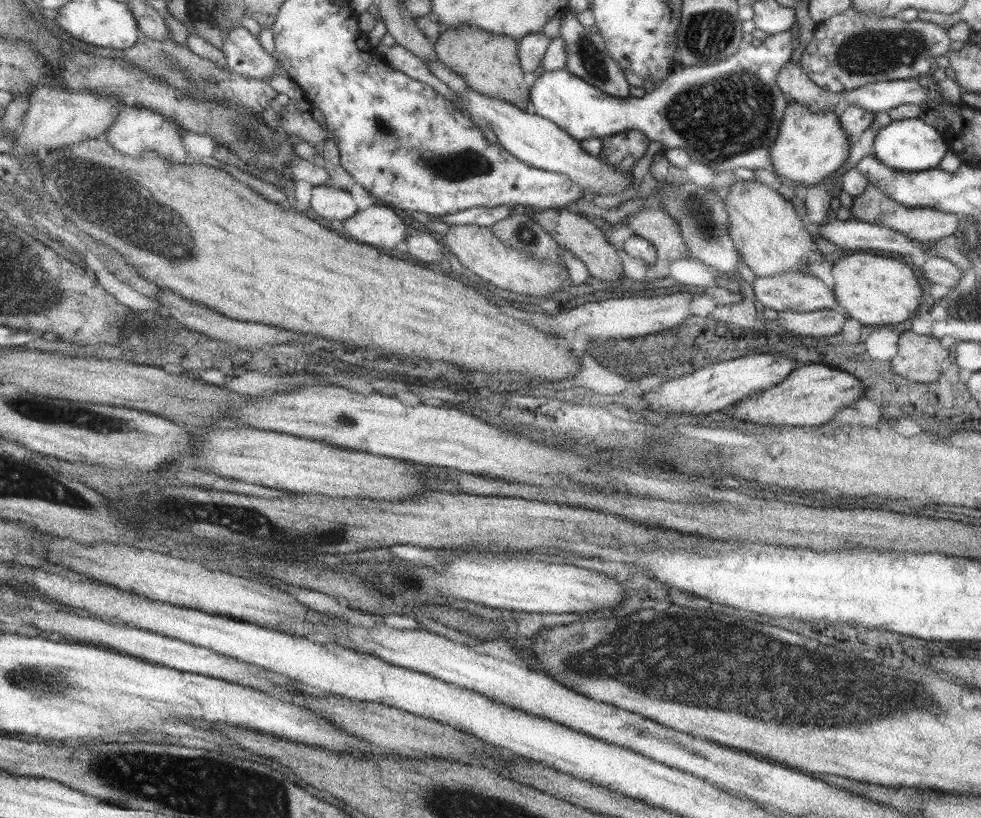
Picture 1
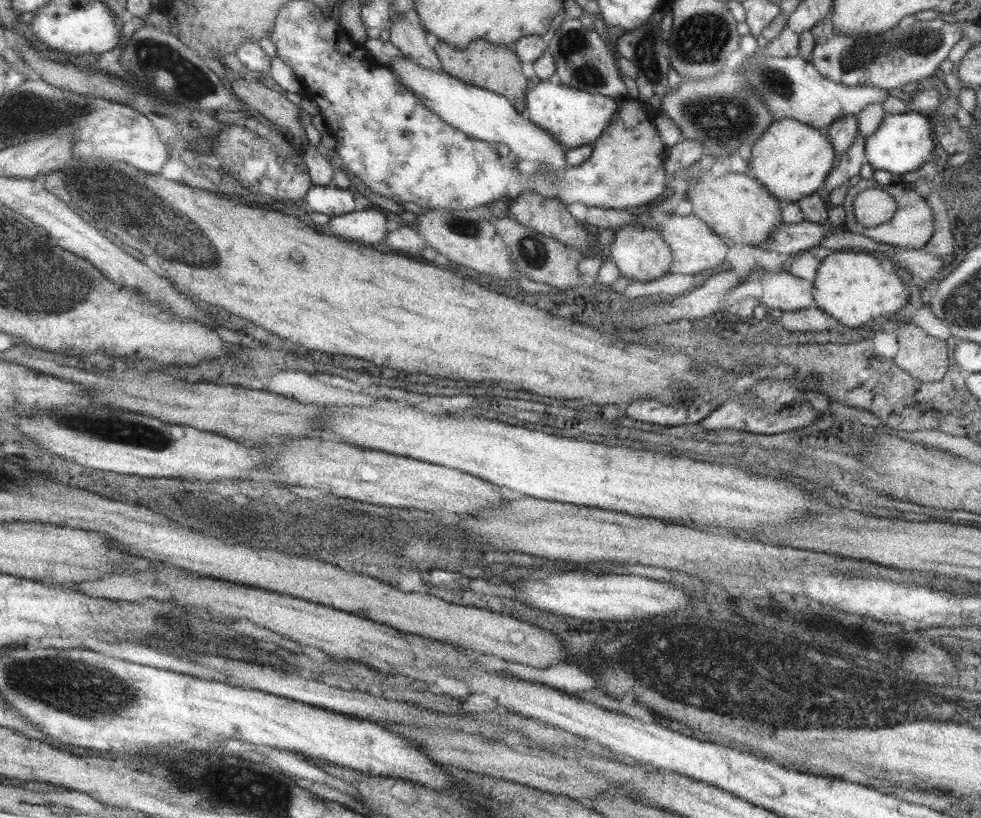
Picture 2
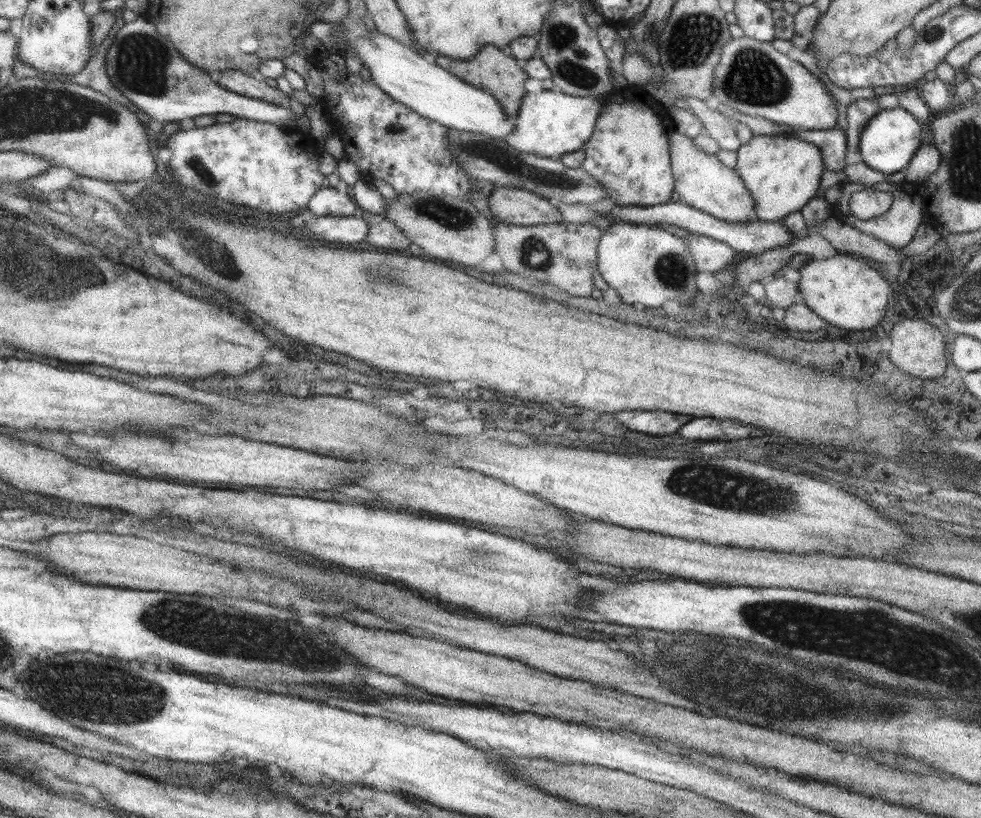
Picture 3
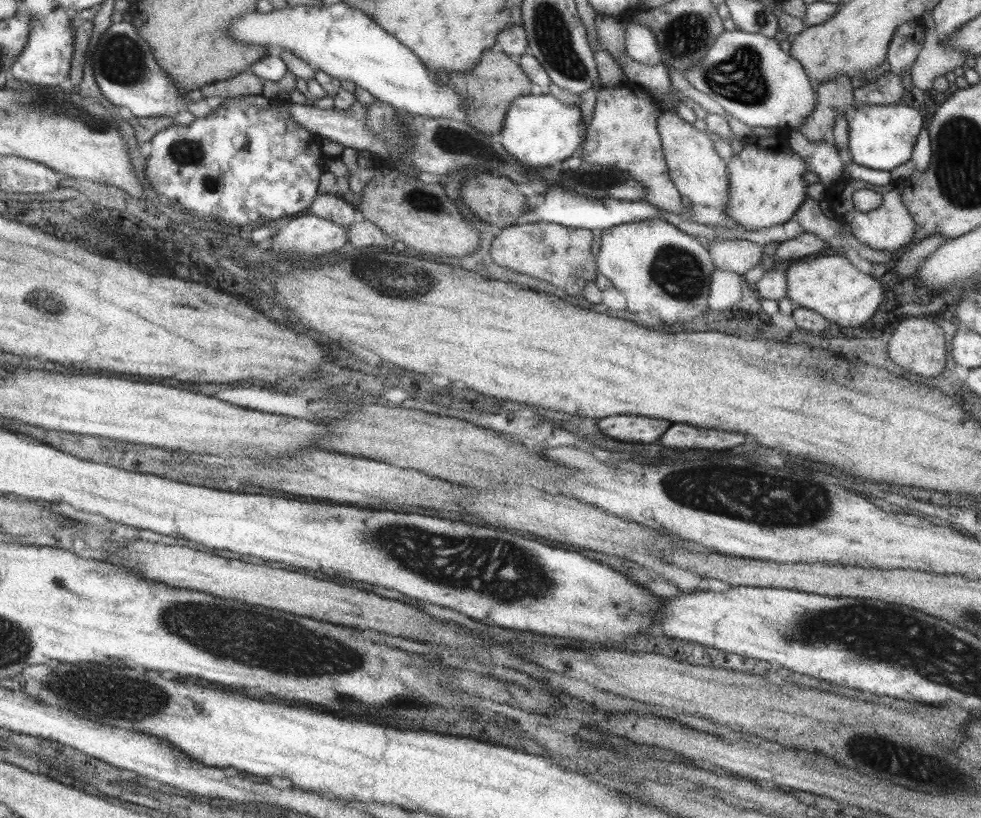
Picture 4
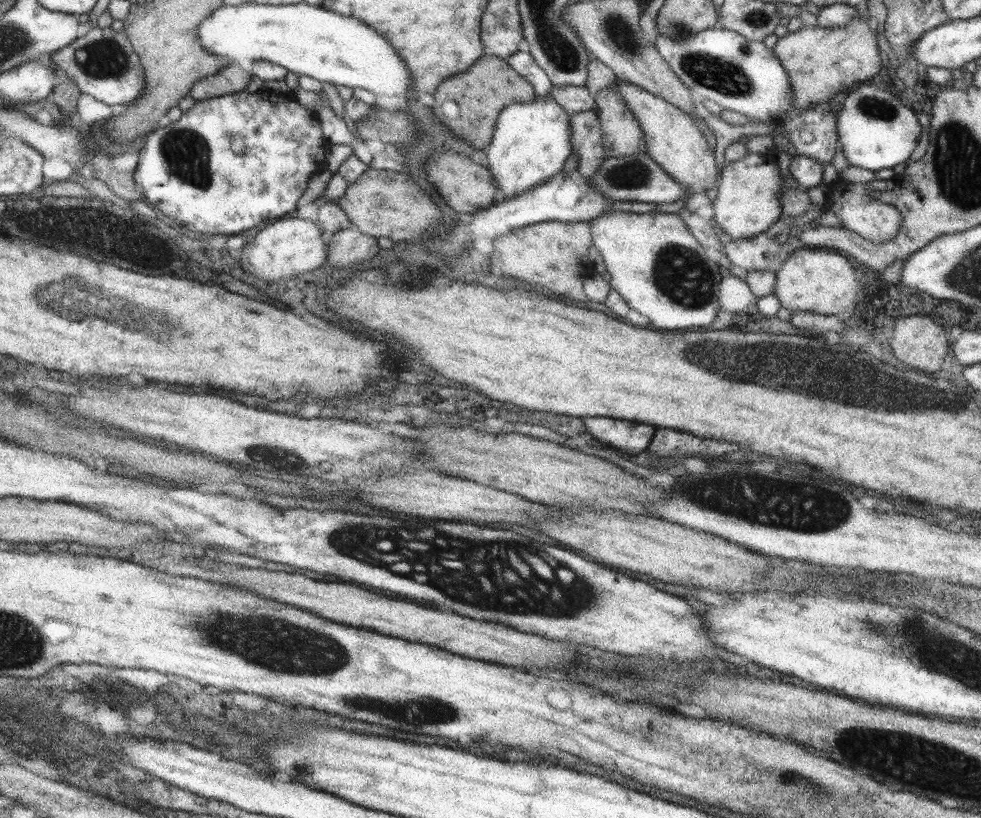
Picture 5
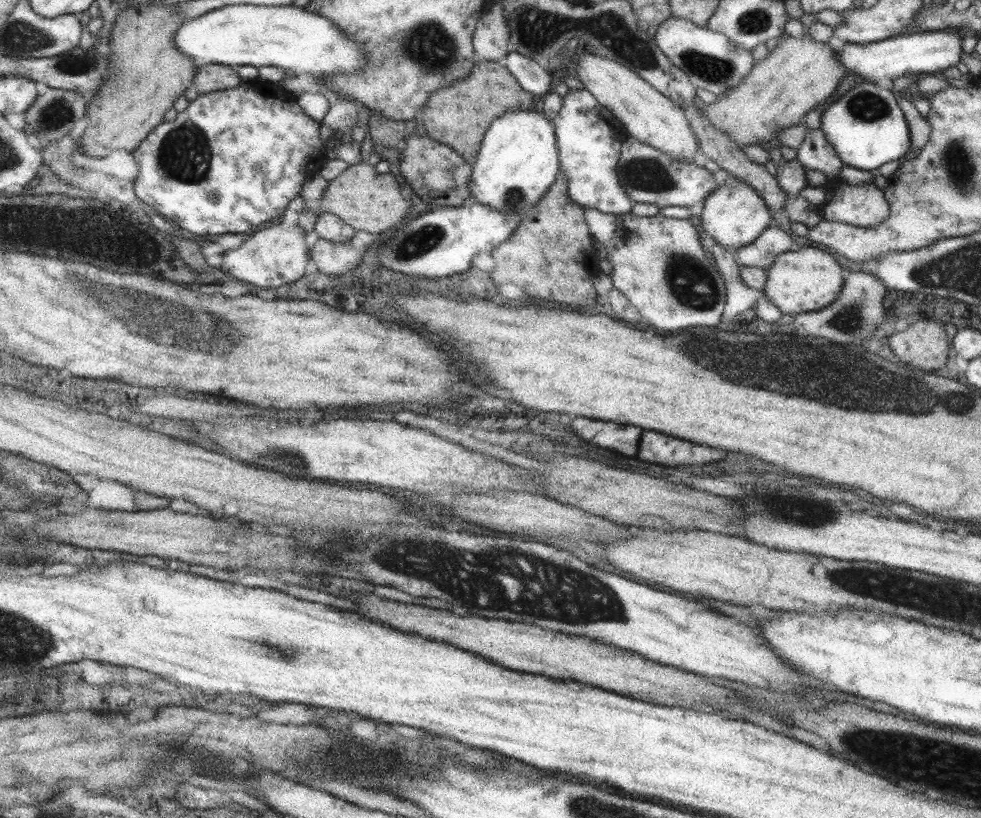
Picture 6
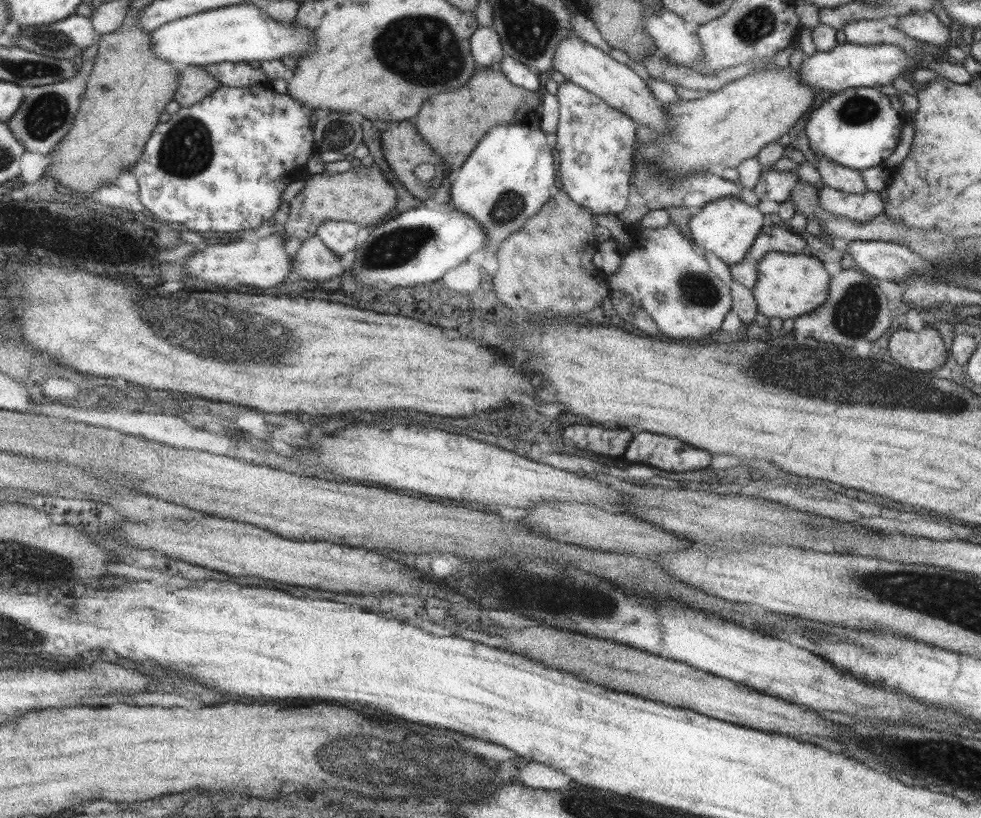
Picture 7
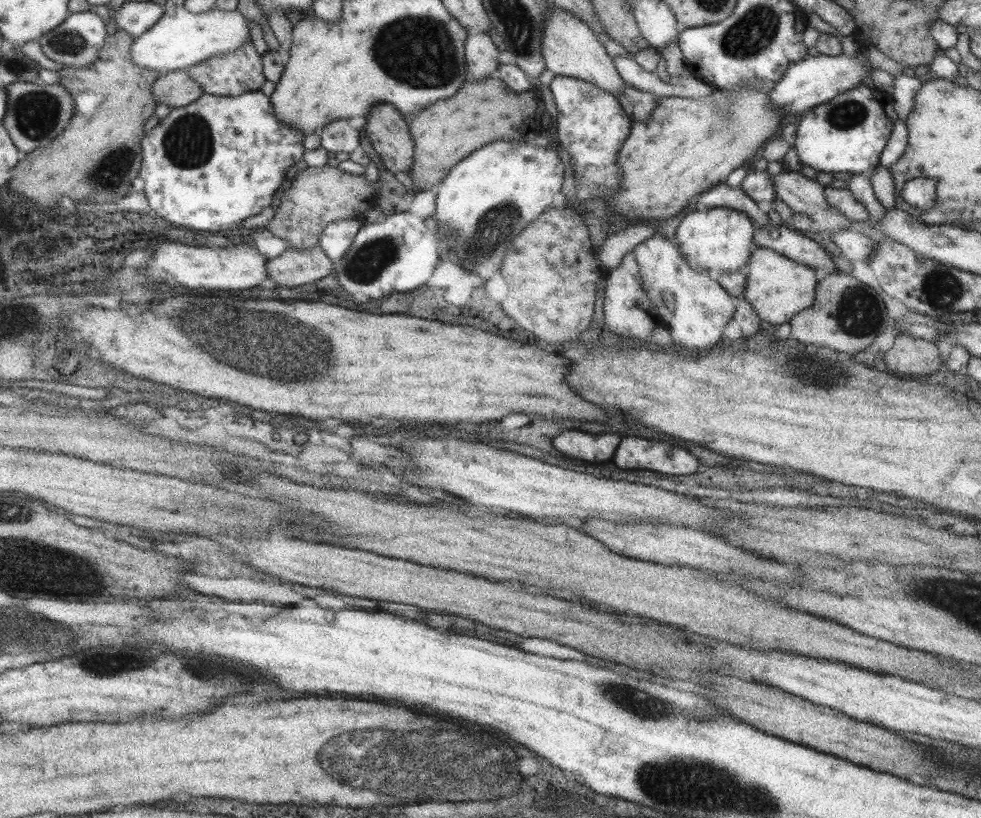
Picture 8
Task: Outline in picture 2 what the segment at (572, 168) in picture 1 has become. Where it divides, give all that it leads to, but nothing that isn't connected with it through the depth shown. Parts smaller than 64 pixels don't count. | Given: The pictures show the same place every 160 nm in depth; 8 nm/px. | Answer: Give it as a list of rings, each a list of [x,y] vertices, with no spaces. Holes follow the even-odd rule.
[[[405,56],[394,58],[386,67],[396,76],[400,86],[409,88],[408,91],[418,98],[425,108],[459,132],[471,135],[475,140],[506,144],[511,156],[517,156],[519,160],[544,162],[555,170],[565,169],[564,150],[567,148],[556,142],[548,132],[535,126],[524,114],[517,112],[499,93],[467,84],[443,71],[435,72],[423,68]]]

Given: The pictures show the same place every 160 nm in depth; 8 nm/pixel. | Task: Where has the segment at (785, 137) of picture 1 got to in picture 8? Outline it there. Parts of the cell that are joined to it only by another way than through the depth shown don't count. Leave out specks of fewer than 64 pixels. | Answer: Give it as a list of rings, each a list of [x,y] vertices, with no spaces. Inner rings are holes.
[[[699,208],[683,216],[675,232],[675,243],[680,255],[687,260],[687,267],[693,271],[737,272],[745,268],[750,252],[756,247],[751,243],[756,228],[747,215],[733,209]]]

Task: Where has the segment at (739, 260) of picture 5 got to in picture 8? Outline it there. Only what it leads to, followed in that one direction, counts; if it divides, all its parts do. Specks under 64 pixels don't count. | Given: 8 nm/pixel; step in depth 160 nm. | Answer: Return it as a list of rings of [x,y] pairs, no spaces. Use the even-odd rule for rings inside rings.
[[[771,222],[758,229],[755,246],[773,249],[784,257],[794,260],[794,263],[805,265],[813,270],[829,269],[830,273],[839,272],[831,260],[831,254],[824,246],[805,238],[802,232],[795,231],[785,223],[775,225]]]

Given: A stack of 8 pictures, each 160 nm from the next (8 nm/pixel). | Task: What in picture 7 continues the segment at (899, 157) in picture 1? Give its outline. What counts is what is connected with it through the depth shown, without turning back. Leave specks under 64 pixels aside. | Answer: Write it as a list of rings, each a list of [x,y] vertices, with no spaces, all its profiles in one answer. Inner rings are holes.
[[[857,87],[846,88],[829,96],[827,102],[821,103],[818,108],[815,108],[809,114],[804,132],[809,148],[816,156],[824,156],[845,168],[862,171],[884,162],[898,143],[900,128],[904,123],[904,113],[899,110],[896,97],[891,98],[888,95],[882,94],[875,87]]]

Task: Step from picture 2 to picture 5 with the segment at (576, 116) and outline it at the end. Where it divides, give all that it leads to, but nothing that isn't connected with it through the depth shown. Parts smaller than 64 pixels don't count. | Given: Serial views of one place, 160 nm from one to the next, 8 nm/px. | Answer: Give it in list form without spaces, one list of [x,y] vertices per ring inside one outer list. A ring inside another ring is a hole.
[[[549,97],[542,101],[533,100],[509,104],[499,111],[494,124],[495,128],[493,128],[493,138],[490,138],[489,146],[485,147],[485,156],[490,177],[500,190],[502,198],[509,199],[526,190],[531,190],[534,186],[547,182],[555,173],[562,170],[570,153],[568,116],[569,113]]]

